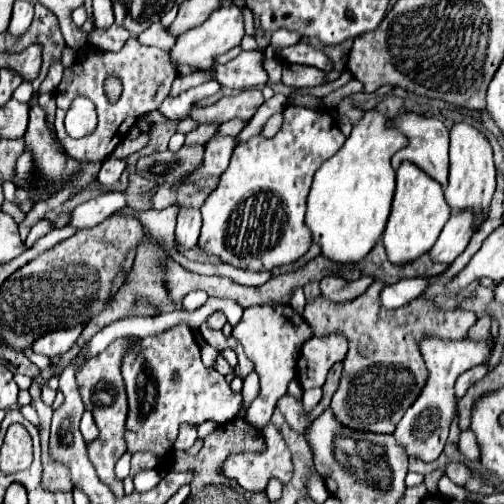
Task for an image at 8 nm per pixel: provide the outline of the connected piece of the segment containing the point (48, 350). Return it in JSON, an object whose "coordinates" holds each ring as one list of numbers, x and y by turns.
{"coordinates":[[85,322,85,324,79,324,79,326,75,326,75,328,69,328,69,330,49,332,49,334,45,334,45,336,37,338,37,340,33,342,31,350,33,350,35,354,45,354,45,356,49,356,49,358,57,358,57,356,65,354,65,352,77,342,77,338,81,336,81,332,83,332,85,326,87,326,87,322]]}

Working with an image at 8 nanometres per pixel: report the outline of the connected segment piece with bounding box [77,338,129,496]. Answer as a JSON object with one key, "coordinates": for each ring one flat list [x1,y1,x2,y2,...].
{"coordinates":[[121,338,121,340,115,340,113,344,107,346,105,352,101,352,99,356,93,356,89,358,79,374,77,374,77,382,79,382,79,390,81,390,81,396,83,396,83,402,85,402,85,408,89,412,93,412,93,418,95,418,95,424,99,428,99,438,95,442,91,442,87,446,87,454,89,454,89,460,91,464,95,466,97,470,97,476,103,484,107,484,113,494,117,496,123,496,123,482,117,480,115,476,115,462,127,452,125,450,125,420,127,420,127,392,125,392,125,382,123,382,123,376,121,376,121,358,125,354,125,350,129,348,129,340,127,338]]}

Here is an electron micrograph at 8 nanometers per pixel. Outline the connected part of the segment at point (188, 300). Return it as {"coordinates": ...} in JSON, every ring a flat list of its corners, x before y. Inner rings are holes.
{"coordinates":[[197,290,197,292,191,292,183,298,183,306,185,306,185,310,197,310,199,306,205,304,205,300,207,300,207,294,203,290,201,292]]}

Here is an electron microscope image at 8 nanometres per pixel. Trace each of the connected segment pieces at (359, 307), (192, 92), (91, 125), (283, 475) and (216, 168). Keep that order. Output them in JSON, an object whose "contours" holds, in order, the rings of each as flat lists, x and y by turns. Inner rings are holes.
{"contours":[[[375,280,361,298,347,304,335,304,321,296,307,300,301,316,319,336,339,330,349,338,349,354,343,364,341,384,331,400,335,418,353,430,393,434,405,410,415,402,425,384,425,362,417,350,417,338,439,336,445,340,463,340,477,316,461,308,437,308,425,298,417,298,397,310,385,310,379,302,383,286,385,282]],[[209,80,209,82,205,82,205,84,197,86,197,88,189,88,187,92,181,92,179,96,165,98,165,102,157,108,157,112,161,112,169,120,185,118,189,108,193,106,193,102,197,102,197,100,209,96,209,94,215,94,219,90,221,90,221,86,217,82,213,82,213,80]],[[77,96,65,116,65,128,67,134,73,138,83,138,85,134,91,134,97,126,97,110,95,104,85,98,85,96]],[[267,424,263,430,263,438,269,442,265,452,253,454,253,452,243,452,243,454,233,454,229,456,223,466,221,472,225,478,235,480,239,486,243,486,243,490,247,492,265,492,267,490,267,482,269,478,277,478,281,484,289,484,293,478,293,464,291,464,291,452,283,440,283,436,279,434,279,430,275,428,275,424]],[[215,136,213,140,209,140,205,144,205,162,201,170,197,170,197,174,191,178,191,182,201,176,221,176,227,170,237,144,239,140,233,136]]]}

